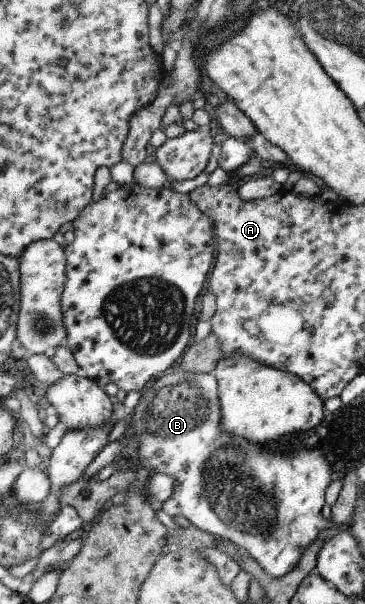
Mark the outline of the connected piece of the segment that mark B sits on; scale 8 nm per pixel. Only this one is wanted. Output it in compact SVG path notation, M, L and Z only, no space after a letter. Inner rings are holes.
M176 363L176 367L171 367L165 375L151 381L151 386L146 387L141 391L141 397L137 406L129 411L128 416L128 433L135 434L133 439L133 446L136 447L137 453L127 458L127 464L134 466L142 471L144 476L145 471L154 471L158 474L166 474L171 476L175 481L173 487L173 494L163 503L163 511L174 517L182 515L188 521L196 525L198 529L206 531L213 536L222 537L224 540L229 540L238 548L246 551L257 563L267 571L268 574L275 578L286 575L298 563L302 557L303 551L316 541L316 536L324 527L330 527L330 520L324 519L320 511L325 504L325 491L329 489L333 473L333 467L328 459L325 458L325 453L321 452L318 448L314 449L294 449L288 455L282 455L278 451L270 451L269 446L262 444L255 444L249 442L243 437L236 437L223 430L221 426L222 409L220 401L220 391L218 390L218 379L213 372L191 372L184 366L184 363Z

